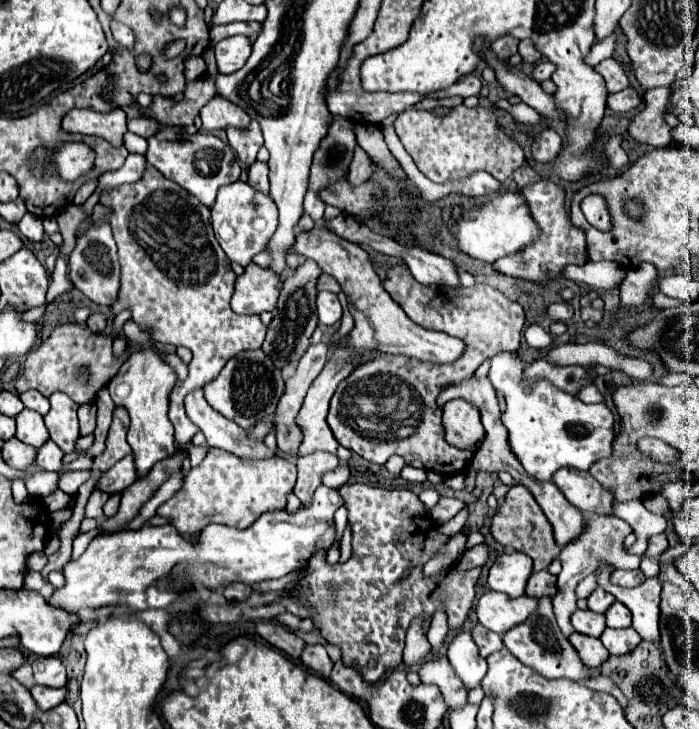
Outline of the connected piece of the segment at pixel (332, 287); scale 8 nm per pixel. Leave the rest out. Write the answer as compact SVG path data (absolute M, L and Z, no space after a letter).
M326 275L322 279L318 279L318 291L332 291L332 293L340 293L340 285L338 281L334 281L334 277Z

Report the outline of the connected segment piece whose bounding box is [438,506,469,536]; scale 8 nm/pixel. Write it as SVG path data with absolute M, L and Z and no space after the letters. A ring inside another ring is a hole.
M465 506L455 517L446 523L438 525L438 531L444 535L452 536L459 533L468 519L468 508Z

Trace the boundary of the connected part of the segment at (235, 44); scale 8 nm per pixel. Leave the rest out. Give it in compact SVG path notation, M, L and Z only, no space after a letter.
M244 35L236 37L226 37L216 45L216 61L218 61L218 71L220 73L236 73L238 69L244 67L252 53L252 43Z

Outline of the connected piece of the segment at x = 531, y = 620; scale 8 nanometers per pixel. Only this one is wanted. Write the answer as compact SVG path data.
M550 597L538 599L536 613L532 613L532 617L528 617L520 625L512 627L510 631L506 631L502 639L504 639L504 645L510 649L510 653L514 657L518 657L524 665L532 667L534 671L538 671L546 679L566 677L566 679L580 681L580 679L586 679L586 677L592 675L592 671L584 669L582 661L578 661L578 653L574 653L574 647L568 643L568 639L562 637L556 621L554 621L552 599Z

